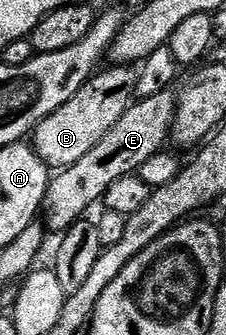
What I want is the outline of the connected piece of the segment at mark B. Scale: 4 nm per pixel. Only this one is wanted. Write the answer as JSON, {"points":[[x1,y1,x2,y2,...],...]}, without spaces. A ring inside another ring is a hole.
{"points":[[109,65,106,68,106,71,101,69,90,75,71,101,55,109,55,113,33,128,31,146,51,169,70,167,86,153,91,153,135,101,138,68,133,65]]}

